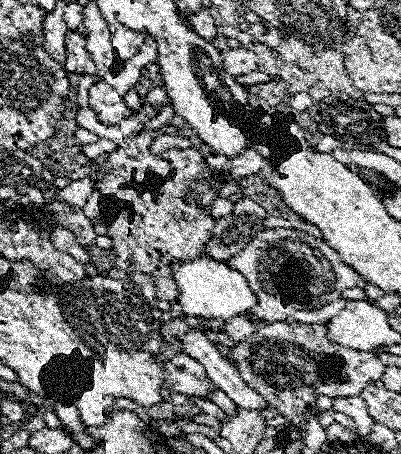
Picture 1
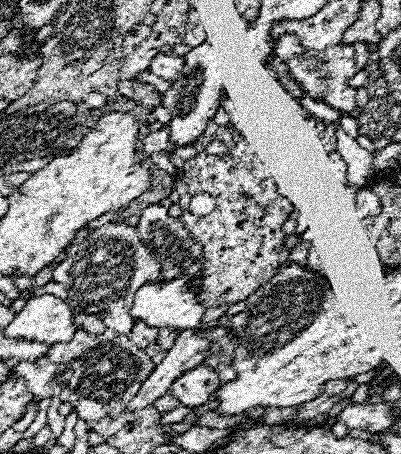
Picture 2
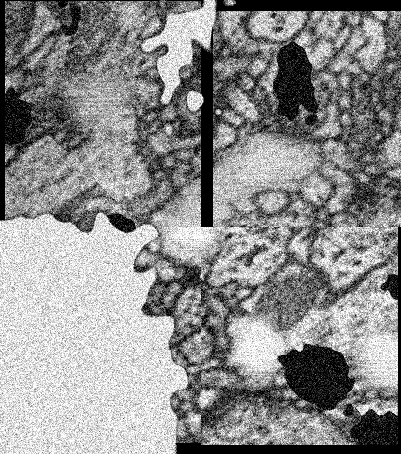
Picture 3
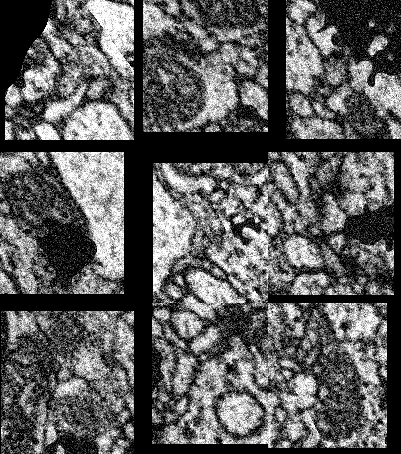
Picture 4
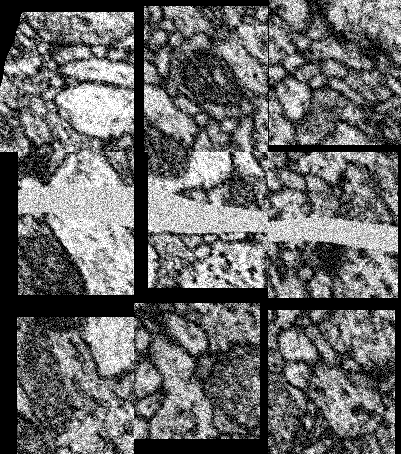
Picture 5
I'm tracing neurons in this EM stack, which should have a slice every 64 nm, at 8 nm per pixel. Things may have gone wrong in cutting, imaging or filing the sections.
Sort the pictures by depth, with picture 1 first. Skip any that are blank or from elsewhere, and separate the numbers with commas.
1, 2, 3, 4, 5

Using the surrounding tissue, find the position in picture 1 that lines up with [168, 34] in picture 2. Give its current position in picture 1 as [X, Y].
[234, 29]

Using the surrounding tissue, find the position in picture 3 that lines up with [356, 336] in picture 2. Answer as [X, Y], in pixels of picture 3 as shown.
[352, 329]

